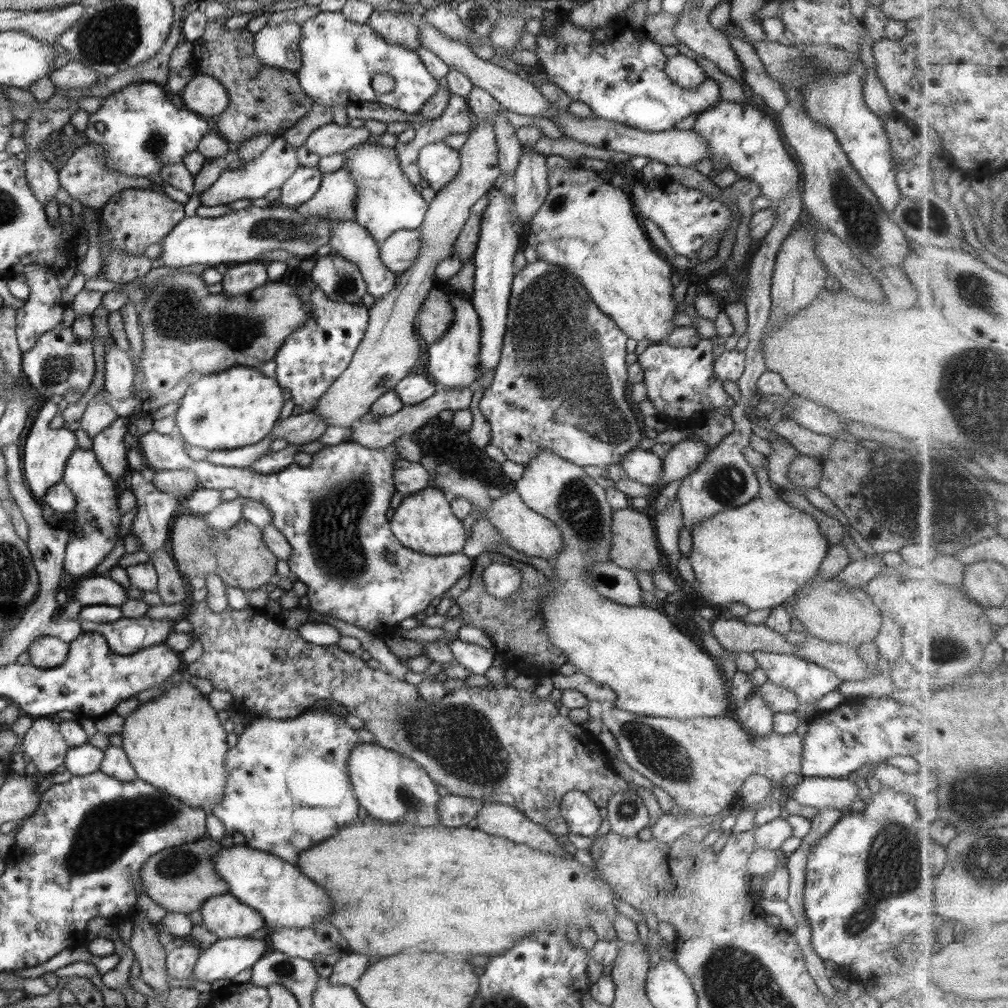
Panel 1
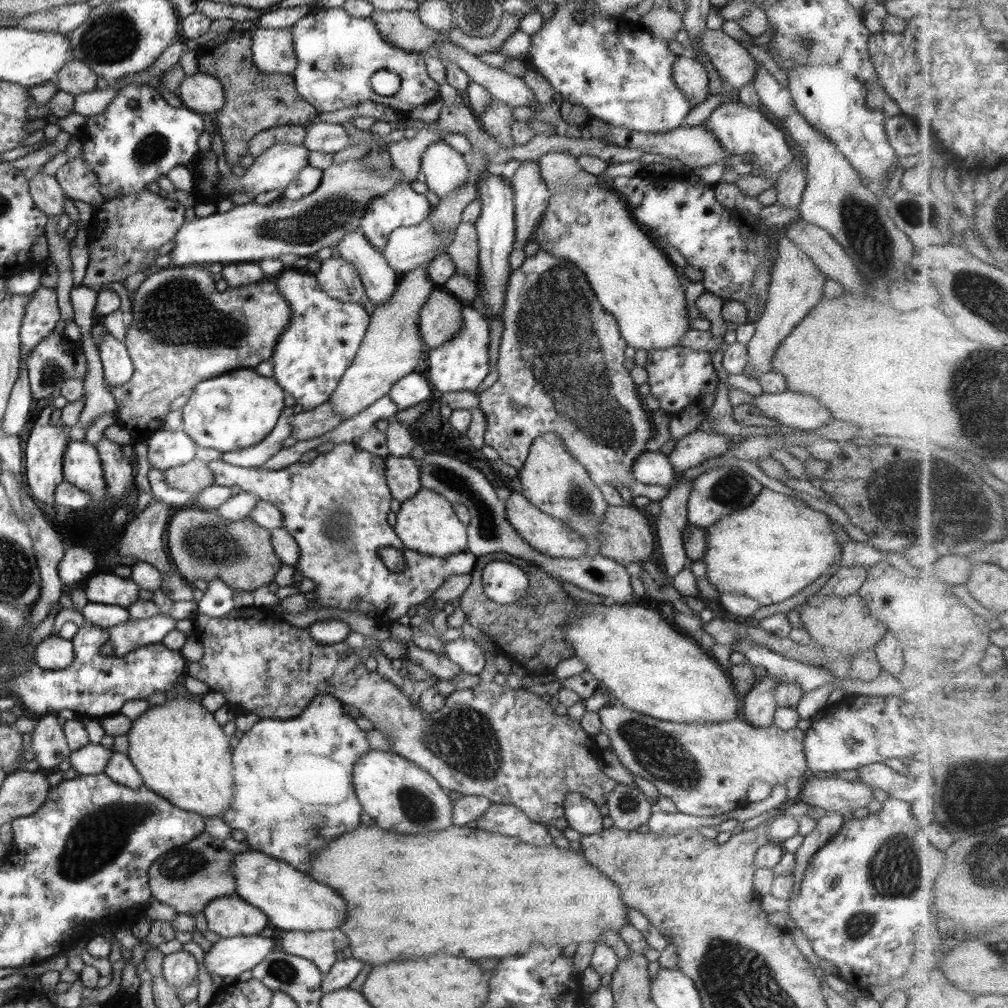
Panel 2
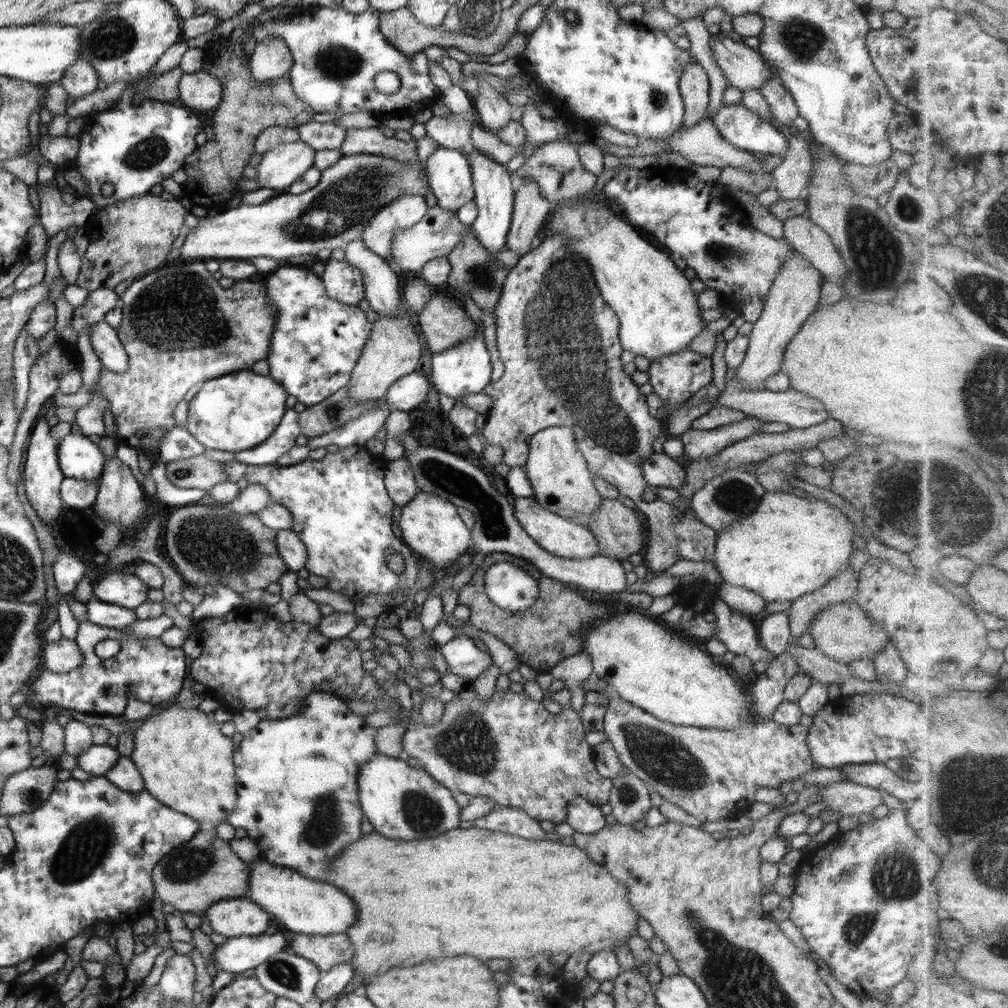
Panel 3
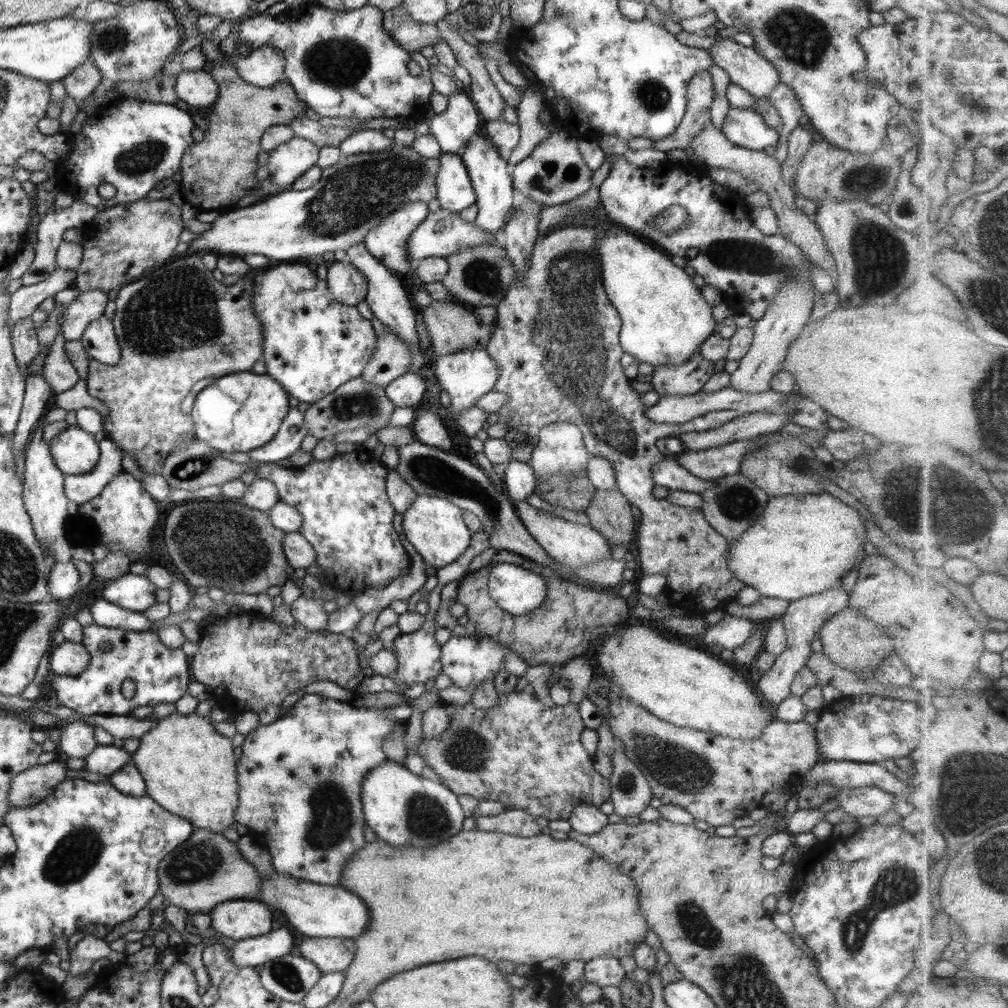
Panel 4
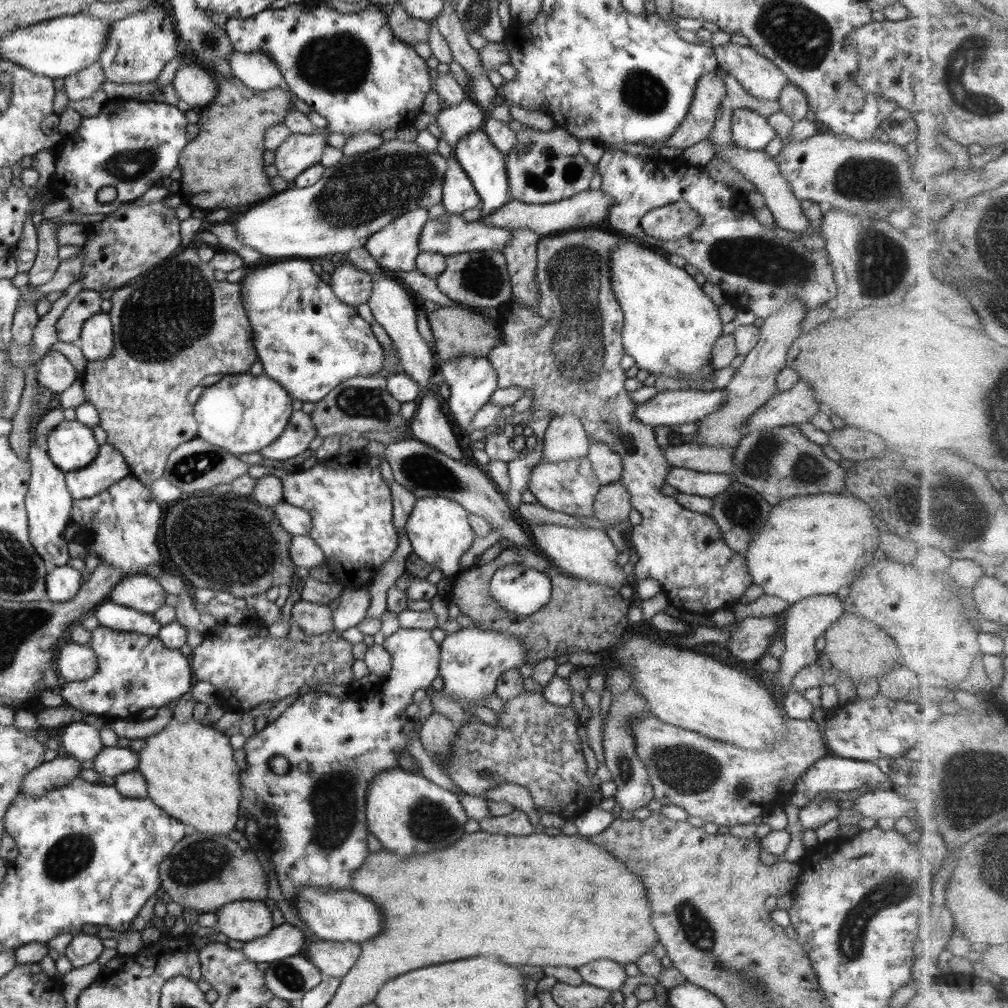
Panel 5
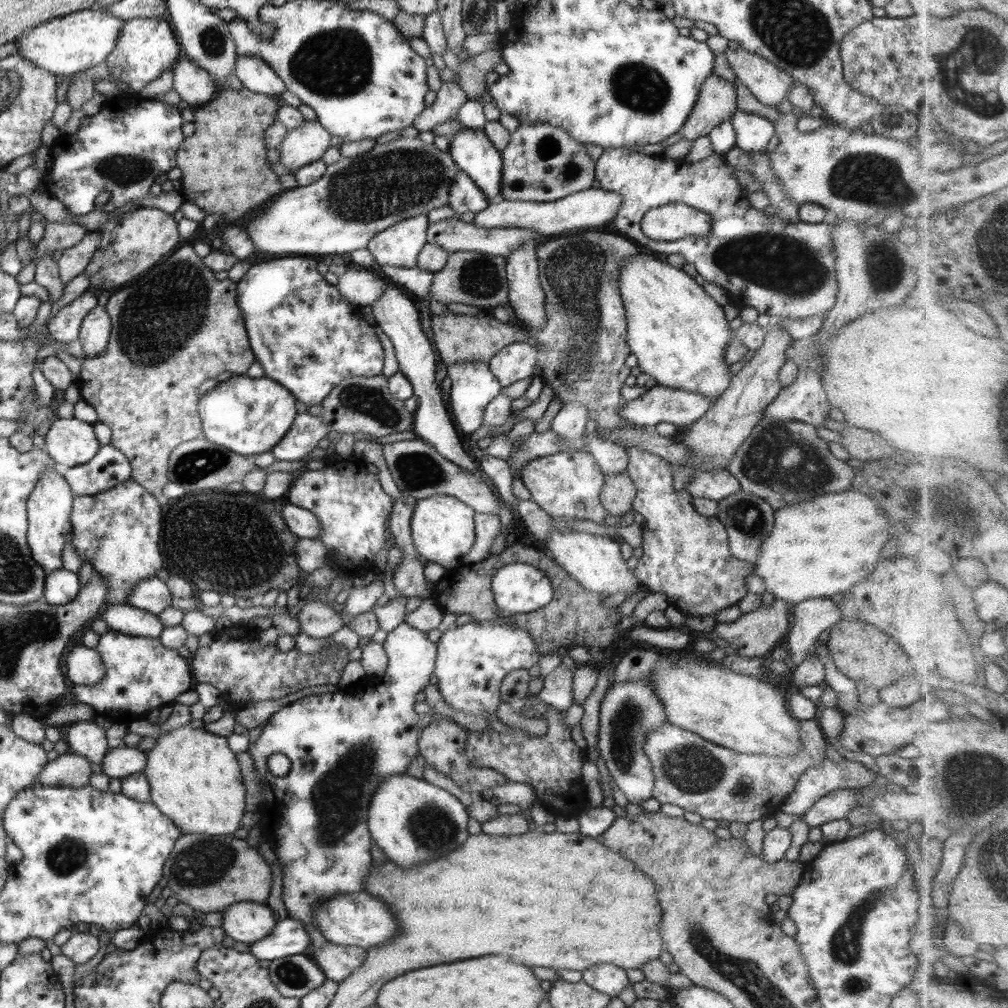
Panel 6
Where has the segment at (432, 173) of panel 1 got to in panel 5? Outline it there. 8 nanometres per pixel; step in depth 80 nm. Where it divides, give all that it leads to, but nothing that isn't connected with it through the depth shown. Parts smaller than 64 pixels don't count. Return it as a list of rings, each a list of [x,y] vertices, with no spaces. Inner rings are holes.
[[[448,158],[448,171],[443,176],[443,199],[448,213],[462,214],[470,208],[481,208],[481,200],[466,172],[455,158]]]

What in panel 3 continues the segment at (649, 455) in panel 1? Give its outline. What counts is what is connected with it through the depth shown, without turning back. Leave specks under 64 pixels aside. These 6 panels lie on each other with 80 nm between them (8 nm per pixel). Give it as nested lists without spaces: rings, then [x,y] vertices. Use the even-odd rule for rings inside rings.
[[[654,453],[642,465],[642,474],[650,486],[662,488],[678,488],[687,486],[685,467],[678,459],[666,453]]]

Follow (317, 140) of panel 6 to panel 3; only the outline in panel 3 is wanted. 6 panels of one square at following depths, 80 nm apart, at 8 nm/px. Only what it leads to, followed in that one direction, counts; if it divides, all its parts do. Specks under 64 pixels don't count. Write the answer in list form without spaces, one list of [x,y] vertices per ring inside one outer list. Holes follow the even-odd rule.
[[[301,142],[280,143],[262,155],[256,169],[260,188],[285,191],[293,182],[314,166],[316,151]]]

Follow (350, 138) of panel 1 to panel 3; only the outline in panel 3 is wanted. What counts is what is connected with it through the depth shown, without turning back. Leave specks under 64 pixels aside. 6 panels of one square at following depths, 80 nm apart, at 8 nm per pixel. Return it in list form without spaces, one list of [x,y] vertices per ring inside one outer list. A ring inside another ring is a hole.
[[[310,121],[296,127],[300,141],[311,146],[315,151],[320,149],[339,149],[346,138],[346,129],[333,123],[320,124]]]

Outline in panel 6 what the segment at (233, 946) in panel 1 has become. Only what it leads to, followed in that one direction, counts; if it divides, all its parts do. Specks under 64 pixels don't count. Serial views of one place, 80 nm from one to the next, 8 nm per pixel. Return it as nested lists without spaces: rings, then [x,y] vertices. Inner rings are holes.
[[[288,916],[278,921],[266,938],[250,944],[249,953],[260,960],[270,961],[293,954],[303,954],[312,939],[302,923]]]

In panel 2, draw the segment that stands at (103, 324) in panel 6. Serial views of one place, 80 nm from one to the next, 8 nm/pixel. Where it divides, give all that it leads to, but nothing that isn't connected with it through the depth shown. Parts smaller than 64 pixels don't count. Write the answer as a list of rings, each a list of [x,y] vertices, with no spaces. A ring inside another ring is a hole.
[[[106,331],[98,344],[105,383],[110,387],[124,385],[133,378],[134,365],[127,346]]]

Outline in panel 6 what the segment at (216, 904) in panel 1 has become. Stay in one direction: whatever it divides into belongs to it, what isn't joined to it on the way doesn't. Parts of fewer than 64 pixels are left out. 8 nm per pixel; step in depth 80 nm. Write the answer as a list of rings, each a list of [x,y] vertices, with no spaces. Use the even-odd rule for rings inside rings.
[[[235,902],[223,911],[223,923],[220,928],[224,929],[226,936],[235,941],[253,944],[266,938],[274,928],[277,921],[274,919],[274,912],[268,904],[258,902]]]

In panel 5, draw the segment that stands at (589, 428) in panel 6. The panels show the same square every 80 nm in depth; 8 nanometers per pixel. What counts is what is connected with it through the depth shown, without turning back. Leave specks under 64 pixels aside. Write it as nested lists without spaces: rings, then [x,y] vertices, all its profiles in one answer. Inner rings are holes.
[[[589,440],[588,460],[601,484],[618,482],[623,473],[622,457],[606,443]]]

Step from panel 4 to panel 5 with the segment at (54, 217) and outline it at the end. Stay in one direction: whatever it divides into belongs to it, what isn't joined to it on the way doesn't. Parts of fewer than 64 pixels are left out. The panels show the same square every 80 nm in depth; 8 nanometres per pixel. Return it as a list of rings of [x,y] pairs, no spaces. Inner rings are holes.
[[[44,219],[37,230],[38,253],[32,268],[27,272],[29,284],[32,287],[44,286],[52,280],[53,274],[57,271],[61,260],[59,259],[58,241],[56,241],[56,230],[64,224]]]

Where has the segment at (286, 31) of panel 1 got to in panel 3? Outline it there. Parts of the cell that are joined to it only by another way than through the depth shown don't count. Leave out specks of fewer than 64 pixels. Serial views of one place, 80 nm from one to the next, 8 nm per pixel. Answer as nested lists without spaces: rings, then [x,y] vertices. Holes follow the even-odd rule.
[[[267,36],[257,41],[250,54],[249,71],[256,80],[280,79],[287,76],[292,63],[292,53],[286,43],[277,36]]]

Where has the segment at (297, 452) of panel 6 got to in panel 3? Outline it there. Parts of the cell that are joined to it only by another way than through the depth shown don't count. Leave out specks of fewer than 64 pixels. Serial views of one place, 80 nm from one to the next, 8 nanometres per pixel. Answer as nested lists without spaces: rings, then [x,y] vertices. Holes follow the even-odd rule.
[[[287,407],[282,422],[274,429],[270,438],[254,448],[236,452],[234,461],[256,466],[272,464],[296,446],[296,438],[300,434],[299,413]]]

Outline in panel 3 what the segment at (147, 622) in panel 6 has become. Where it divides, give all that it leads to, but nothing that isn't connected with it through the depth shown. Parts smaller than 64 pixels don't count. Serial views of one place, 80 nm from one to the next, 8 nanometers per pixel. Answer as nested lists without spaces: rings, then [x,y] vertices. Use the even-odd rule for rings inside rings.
[[[93,597],[86,603],[86,608],[88,622],[96,623],[97,626],[120,630],[121,628],[130,627],[138,621],[132,610],[108,604]]]

